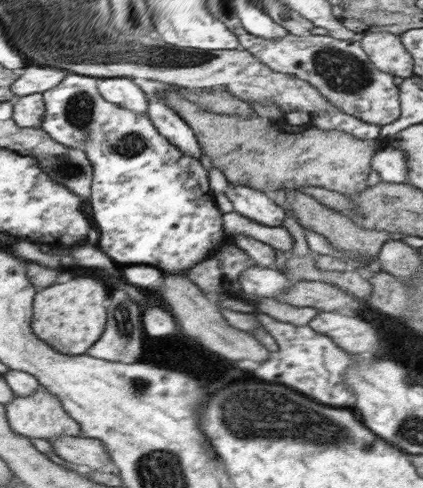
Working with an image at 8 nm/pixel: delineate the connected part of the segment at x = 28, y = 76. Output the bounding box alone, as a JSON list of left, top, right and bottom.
[10,65,68,98]

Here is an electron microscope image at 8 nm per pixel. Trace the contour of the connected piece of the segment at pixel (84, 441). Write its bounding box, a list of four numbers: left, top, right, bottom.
[49,436,109,470]

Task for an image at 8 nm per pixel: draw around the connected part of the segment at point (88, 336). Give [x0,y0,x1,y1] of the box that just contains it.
[31,278,105,356]

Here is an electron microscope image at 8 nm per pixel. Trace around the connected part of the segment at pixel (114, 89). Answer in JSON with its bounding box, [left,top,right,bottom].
[96,78,147,114]

